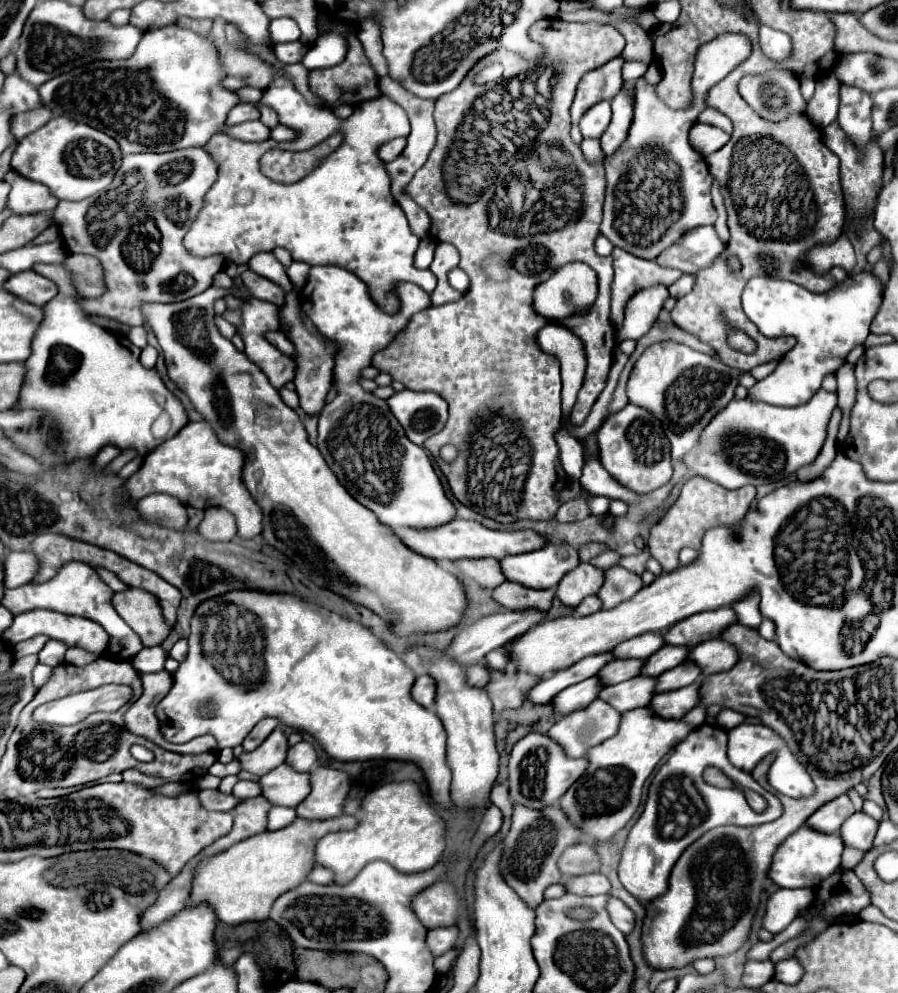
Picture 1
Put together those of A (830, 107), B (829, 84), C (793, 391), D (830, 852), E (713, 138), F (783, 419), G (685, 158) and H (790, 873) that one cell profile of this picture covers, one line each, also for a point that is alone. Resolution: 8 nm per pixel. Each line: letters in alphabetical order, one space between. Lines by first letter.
A B
C
D H
E
F
G

